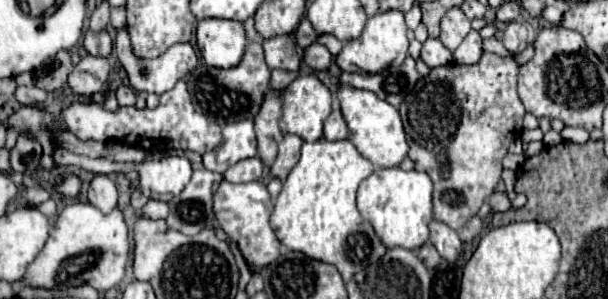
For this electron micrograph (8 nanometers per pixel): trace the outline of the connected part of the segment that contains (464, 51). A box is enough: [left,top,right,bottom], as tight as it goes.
[454,31,484,65]

